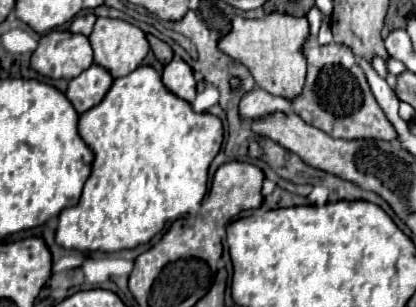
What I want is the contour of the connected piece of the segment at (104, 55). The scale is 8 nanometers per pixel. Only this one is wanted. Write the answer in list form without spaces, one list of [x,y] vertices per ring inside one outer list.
[[[97,18],[89,42],[93,48],[93,62],[109,70],[113,78],[131,74],[149,52],[143,30],[115,18]]]

